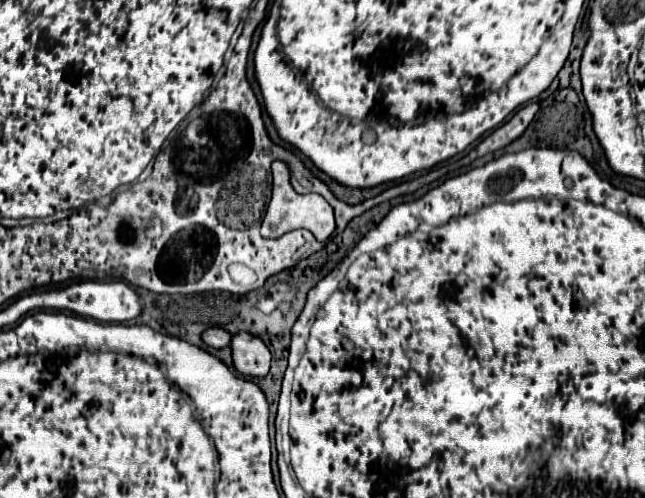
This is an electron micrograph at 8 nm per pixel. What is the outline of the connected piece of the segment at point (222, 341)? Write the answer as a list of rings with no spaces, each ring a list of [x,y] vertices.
[[[210,328],[210,330],[206,330],[206,332],[202,334],[202,338],[204,338],[204,342],[206,342],[208,346],[212,346],[212,348],[224,348],[224,346],[230,344],[232,334],[226,332],[226,330],[222,330],[222,328]]]

